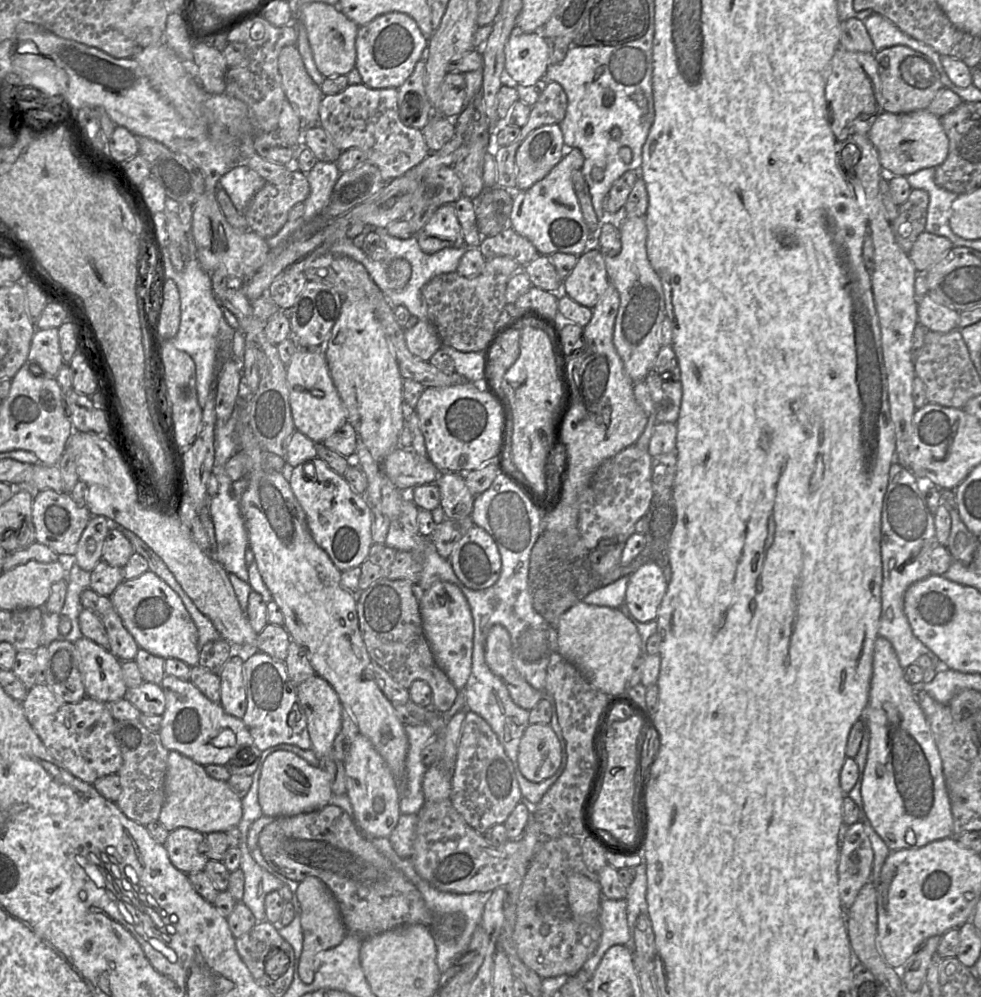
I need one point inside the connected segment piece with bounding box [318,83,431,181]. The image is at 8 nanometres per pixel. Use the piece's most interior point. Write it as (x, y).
(360, 117)

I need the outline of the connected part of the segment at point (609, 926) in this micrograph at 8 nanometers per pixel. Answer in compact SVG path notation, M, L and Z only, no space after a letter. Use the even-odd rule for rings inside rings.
M601 898L600 924L602 934L594 954L584 963L582 969L592 976L605 952L613 945L630 945L631 933L627 921L626 899Z

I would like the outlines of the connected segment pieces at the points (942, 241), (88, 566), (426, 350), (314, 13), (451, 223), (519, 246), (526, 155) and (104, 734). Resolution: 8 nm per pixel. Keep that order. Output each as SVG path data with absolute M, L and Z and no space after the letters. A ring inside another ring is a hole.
M924 231L917 237L908 256L918 273L926 273L953 247L946 237Z
M91 516L73 555L74 561L81 569L91 572L101 560L104 540L112 527L112 522L105 516Z
M427 320L405 329L404 336L409 351L423 361L428 361L442 346L435 326Z
M295 2L296 18L307 32L314 62L325 77L347 75L356 64L355 41L359 26L348 19L338 6L323 2Z
M439 206L431 219L416 234L421 250L434 254L445 248L460 248L465 245L461 225L454 206Z
M510 226L495 236L482 237L478 249L486 259L509 256L521 267L526 266L539 255L535 246Z
M544 125L532 131L516 152L517 190L525 191L543 179L566 151L560 125Z
M36 684L22 702L24 714L49 754L73 776L93 784L97 779L117 774L122 755L114 736L114 723L107 704L86 696L77 703L59 700L47 684Z

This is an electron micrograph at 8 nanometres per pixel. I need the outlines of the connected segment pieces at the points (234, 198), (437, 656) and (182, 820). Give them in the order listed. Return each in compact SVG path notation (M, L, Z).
M246 164L236 165L224 174L218 187L225 190L233 206L243 213L252 197L261 190L266 182Z
M435 581L419 601L422 629L434 660L458 691L463 690L472 668L474 623L469 604L460 588Z
M169 751L165 800L158 818L168 832L185 827L204 835L212 832L225 833L239 824L243 816L242 799L226 781L210 777L204 767L177 751Z

